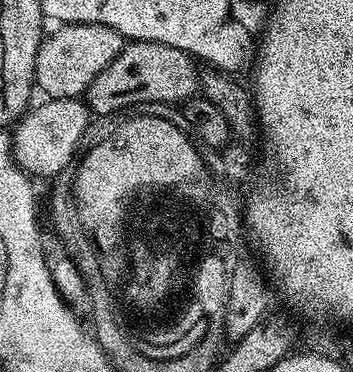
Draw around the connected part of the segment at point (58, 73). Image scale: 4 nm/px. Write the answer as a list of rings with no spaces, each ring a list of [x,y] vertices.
[[[66,24],[49,31],[41,39],[40,49],[36,55],[35,87],[45,93],[45,97],[80,98],[88,91],[88,87],[118,58],[126,43],[124,37],[118,35],[110,26],[101,24]]]

